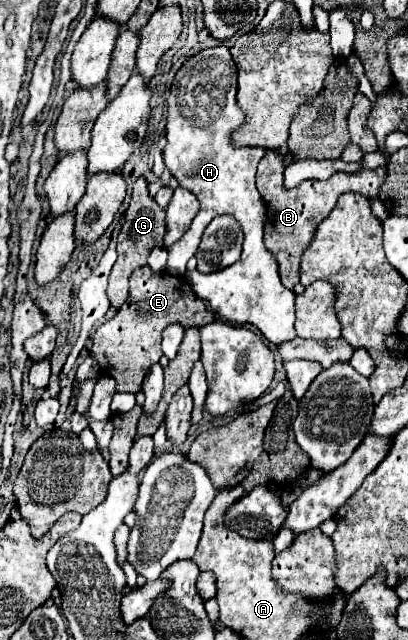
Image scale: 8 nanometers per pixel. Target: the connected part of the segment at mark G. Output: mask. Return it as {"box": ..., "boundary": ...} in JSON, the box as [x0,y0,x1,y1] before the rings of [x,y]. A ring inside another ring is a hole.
{"box":[107,176,167,310],"boundary":[[[141,176],[133,184],[133,194],[131,194],[129,208],[123,214],[123,228],[121,228],[119,240],[117,240],[117,254],[119,254],[119,258],[117,258],[117,262],[115,262],[113,270],[111,270],[109,286],[107,286],[107,296],[109,296],[111,306],[115,310],[127,300],[127,290],[129,290],[127,278],[131,276],[131,272],[135,268],[141,268],[141,266],[147,264],[147,258],[149,258],[149,254],[151,254],[151,250],[155,246],[163,248],[163,236],[165,236],[165,232],[167,232],[167,226],[165,226],[165,210],[149,194],[147,180]]]}

